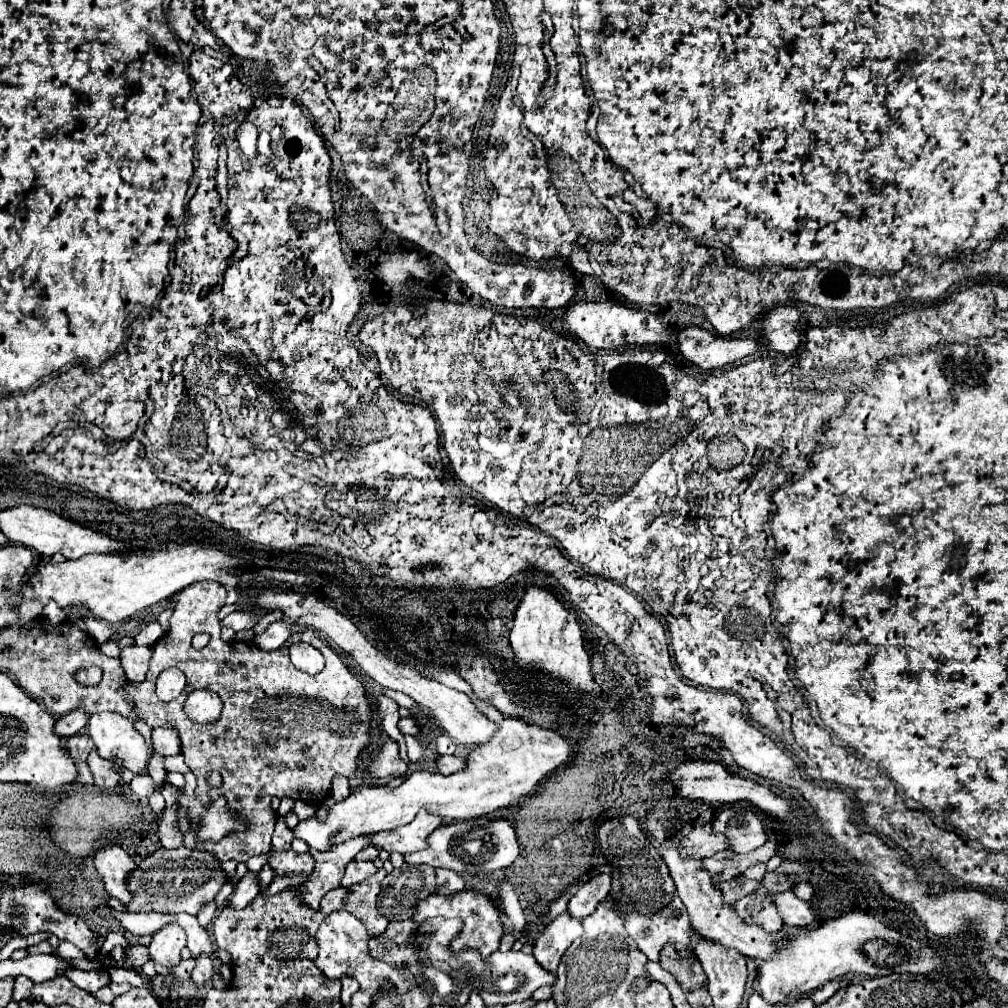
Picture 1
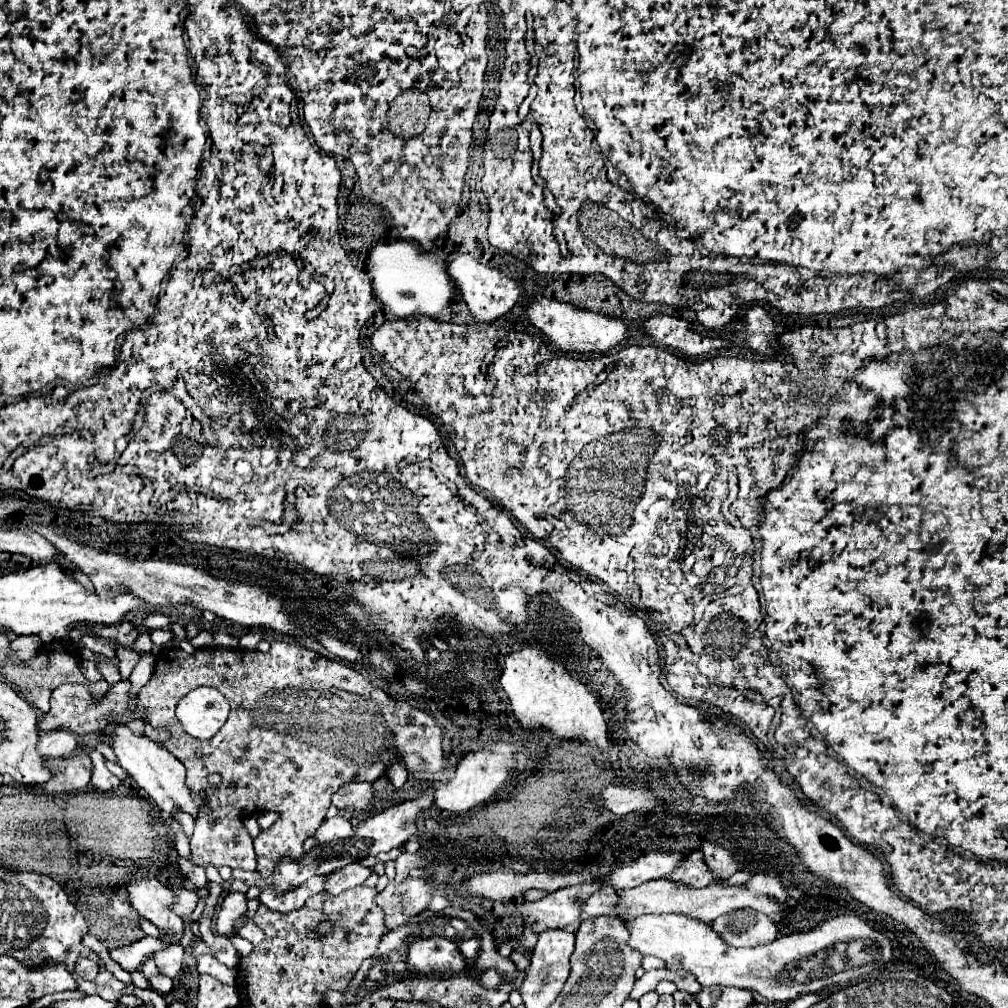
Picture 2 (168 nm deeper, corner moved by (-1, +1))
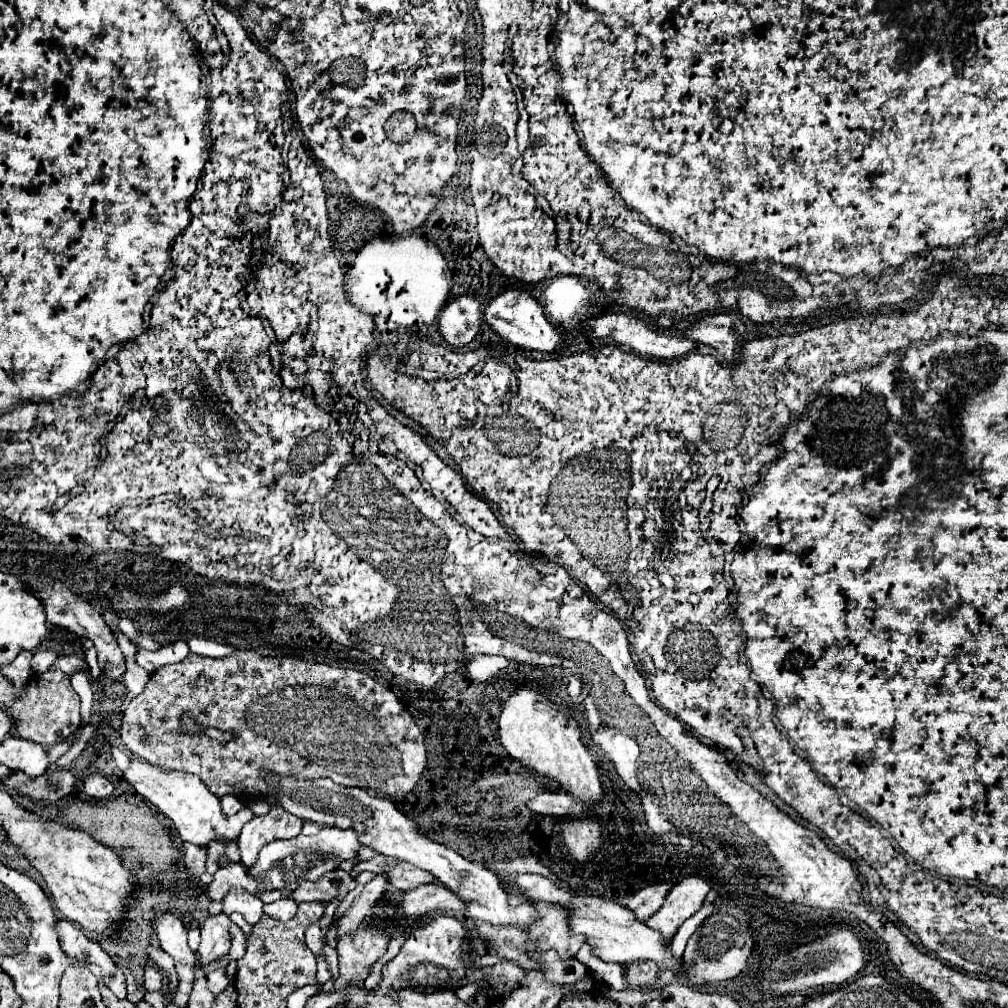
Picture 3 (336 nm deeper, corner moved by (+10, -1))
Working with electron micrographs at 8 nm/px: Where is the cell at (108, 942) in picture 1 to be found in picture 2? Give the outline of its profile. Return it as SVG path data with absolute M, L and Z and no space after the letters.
M144 937L136 943L130 943L126 947L118 947L110 951L110 957L120 963L126 971L138 971L140 965L152 957L152 953L156 953L156 949L162 949L164 943L160 939L154 937Z

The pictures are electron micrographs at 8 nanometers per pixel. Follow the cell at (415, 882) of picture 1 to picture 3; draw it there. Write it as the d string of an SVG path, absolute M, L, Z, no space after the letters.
M361 927L353 935L347 935L337 945L339 953L339 979L333 983L333 991L341 991L349 985L361 987L369 977L371 965L387 951L389 939L383 929Z

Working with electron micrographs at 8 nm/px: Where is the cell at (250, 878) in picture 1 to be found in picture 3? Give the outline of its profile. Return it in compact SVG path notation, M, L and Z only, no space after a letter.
M225 913L207 917L207 921L201 929L201 943L197 949L201 967L207 967L209 963L227 955L229 945L231 945L229 925L231 925L231 919Z

